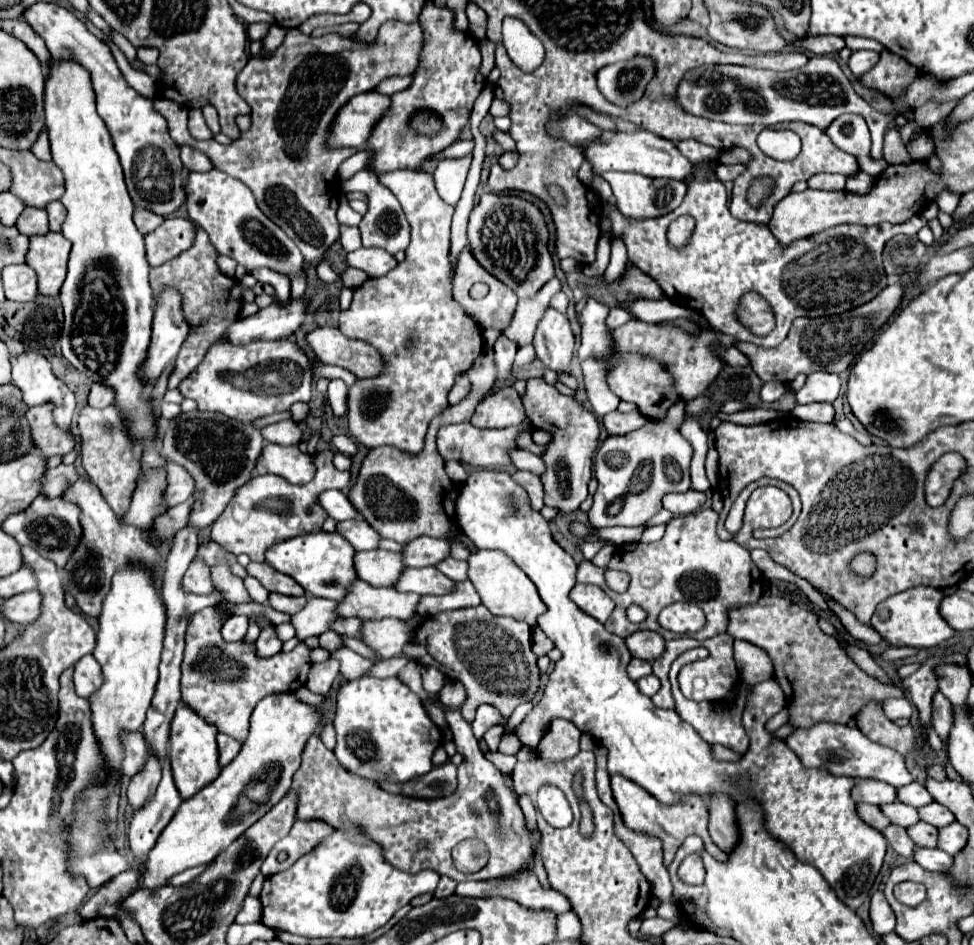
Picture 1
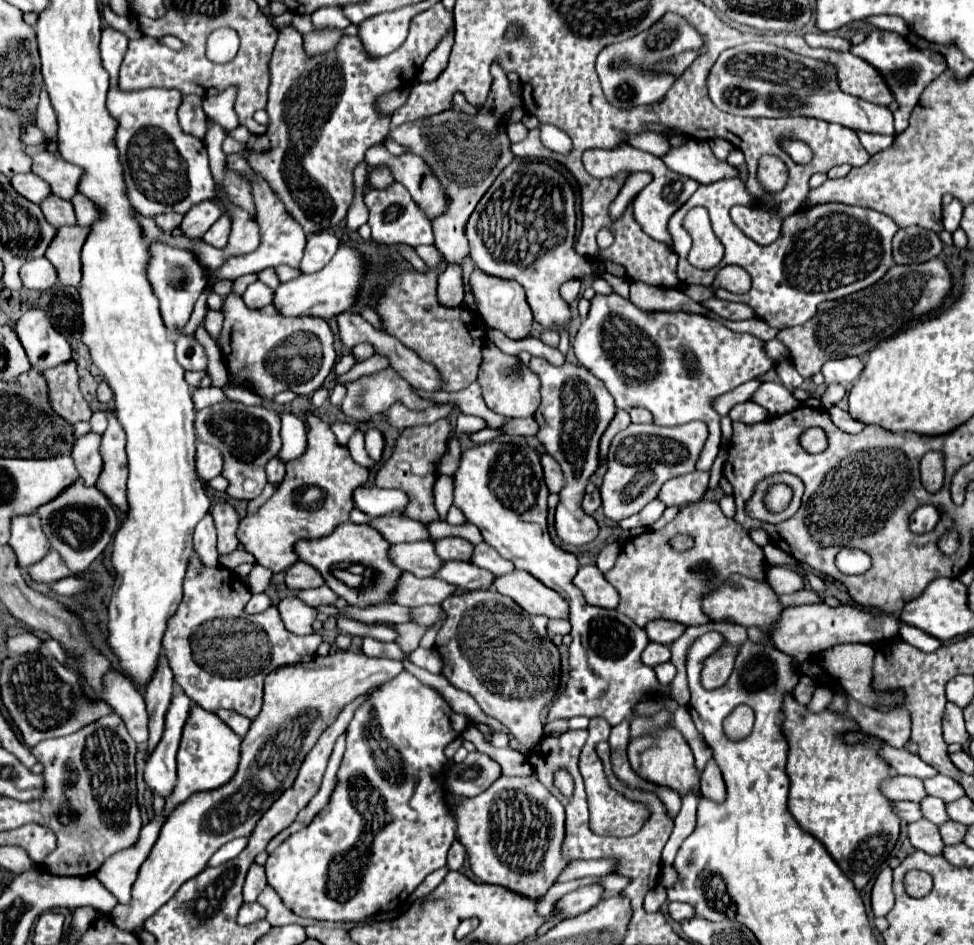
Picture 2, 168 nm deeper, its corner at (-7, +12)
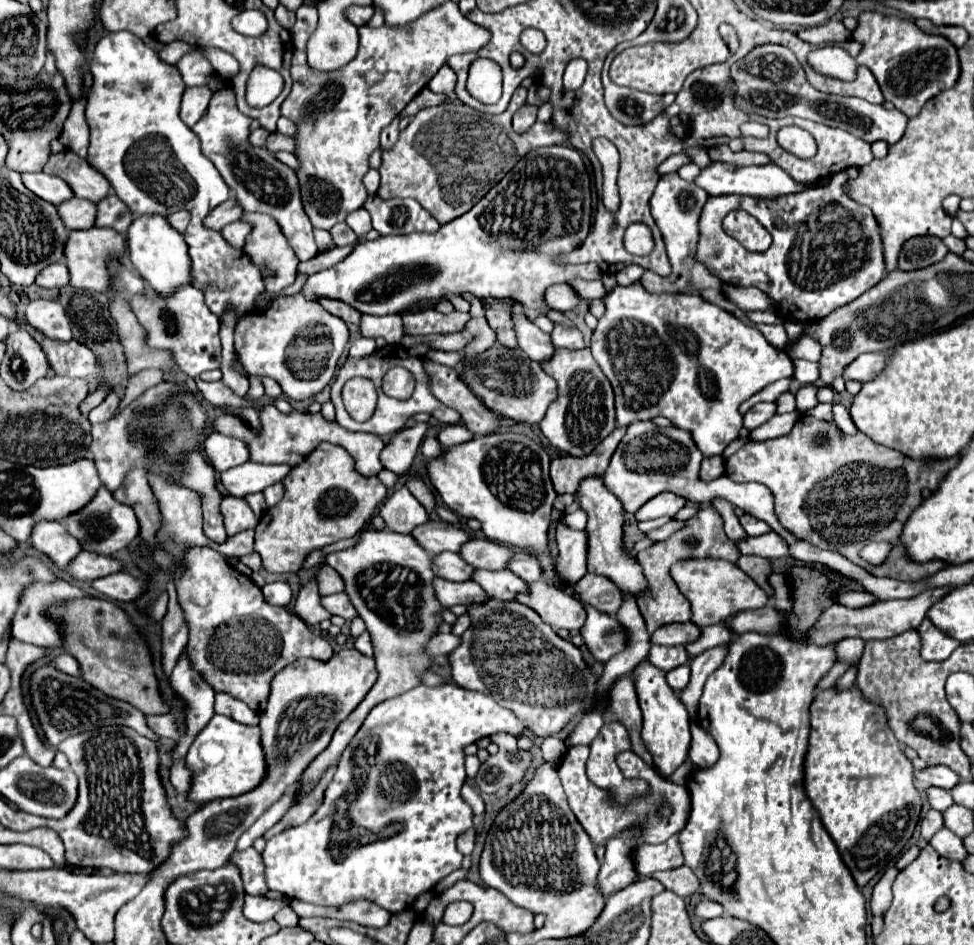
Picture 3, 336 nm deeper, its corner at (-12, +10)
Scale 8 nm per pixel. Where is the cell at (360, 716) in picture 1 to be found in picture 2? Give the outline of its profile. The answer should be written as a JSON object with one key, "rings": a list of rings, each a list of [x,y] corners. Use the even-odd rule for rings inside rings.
{"rings":[[[403,671],[401,675],[397,675],[395,679],[383,683],[357,711],[355,717],[347,729],[347,749],[345,749],[345,757],[341,761],[341,767],[337,771],[337,785],[335,791],[329,799],[329,805],[319,811],[319,815],[305,825],[301,831],[293,833],[291,837],[287,837],[287,841],[283,841],[273,853],[269,853],[267,857],[267,883],[279,893],[279,897],[283,899],[283,903],[297,915],[301,917],[311,917],[317,921],[359,921],[367,915],[375,915],[375,913],[387,913],[397,909],[421,883],[423,879],[433,873],[435,869],[441,869],[447,865],[447,851],[451,847],[451,843],[455,841],[455,831],[457,831],[457,821],[445,801],[445,785],[439,780],[439,776],[445,771],[445,765],[449,763],[449,759],[445,757],[445,747],[457,739],[467,727],[469,727],[469,717],[461,715],[457,711],[453,711],[449,707],[449,703],[443,699],[443,695],[433,689],[423,685],[415,675]]]}

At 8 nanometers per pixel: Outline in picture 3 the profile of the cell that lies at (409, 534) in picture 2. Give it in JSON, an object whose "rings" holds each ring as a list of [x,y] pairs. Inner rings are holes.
{"rings":[[[430,519],[428,523],[414,527],[410,533],[430,555],[442,553],[442,551],[452,551],[458,553],[460,545],[466,543],[470,537],[468,531],[454,527],[442,519]]]}

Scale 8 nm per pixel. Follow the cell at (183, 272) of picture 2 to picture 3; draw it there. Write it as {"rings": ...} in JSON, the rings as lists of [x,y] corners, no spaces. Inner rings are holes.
{"rings":[[[142,215],[136,217],[128,229],[130,241],[130,261],[140,277],[146,281],[148,289],[152,289],[162,299],[174,295],[180,287],[192,285],[192,263],[188,255],[188,245],[178,231],[174,231],[166,217],[162,215]]]}

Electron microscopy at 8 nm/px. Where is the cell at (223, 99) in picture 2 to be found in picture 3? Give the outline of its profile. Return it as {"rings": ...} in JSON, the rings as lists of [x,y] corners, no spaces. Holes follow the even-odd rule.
{"rings":[[[224,85],[212,95],[210,107],[204,113],[204,117],[196,123],[194,133],[202,143],[204,155],[216,165],[228,187],[234,189],[240,207],[244,211],[272,215],[276,223],[280,223],[280,229],[284,231],[284,237],[288,239],[296,257],[300,261],[308,261],[318,255],[318,249],[314,243],[312,225],[302,209],[296,173],[278,159],[274,159],[274,155],[266,147],[252,147],[248,143],[250,123],[252,119],[238,111],[234,91],[228,85]]]}

